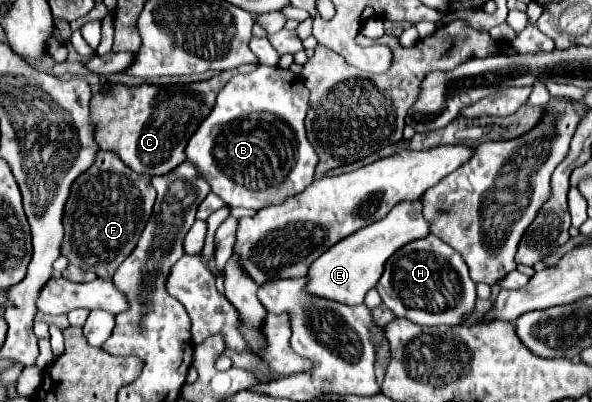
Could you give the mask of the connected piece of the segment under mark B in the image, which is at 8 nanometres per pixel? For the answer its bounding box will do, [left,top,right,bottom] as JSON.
[186,66,318,208]

